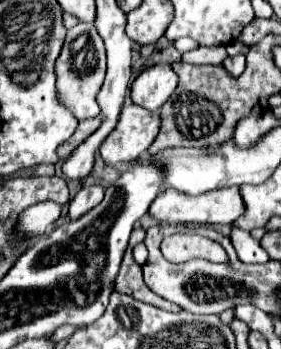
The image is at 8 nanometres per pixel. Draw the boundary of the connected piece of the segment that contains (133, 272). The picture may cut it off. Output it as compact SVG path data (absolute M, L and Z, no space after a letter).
M133 229L127 251L123 255L123 261L121 261L121 269L119 269L119 275L115 279L115 289L125 293L125 295L131 295L133 299L137 301L143 301L143 303L149 303L149 305L155 305L159 309L165 309L165 311L181 311L181 307L157 297L143 281L143 273L141 273L141 265L137 265L133 261L133 247L141 243L145 239L145 229Z

